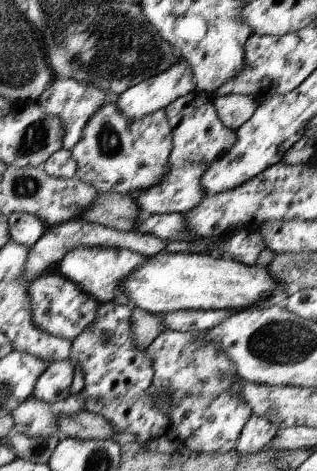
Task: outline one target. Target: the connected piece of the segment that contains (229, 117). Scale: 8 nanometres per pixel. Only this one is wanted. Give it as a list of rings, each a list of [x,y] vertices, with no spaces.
[[[218,95],[213,98],[213,105],[222,124],[233,131],[250,120],[260,103],[252,95]]]

